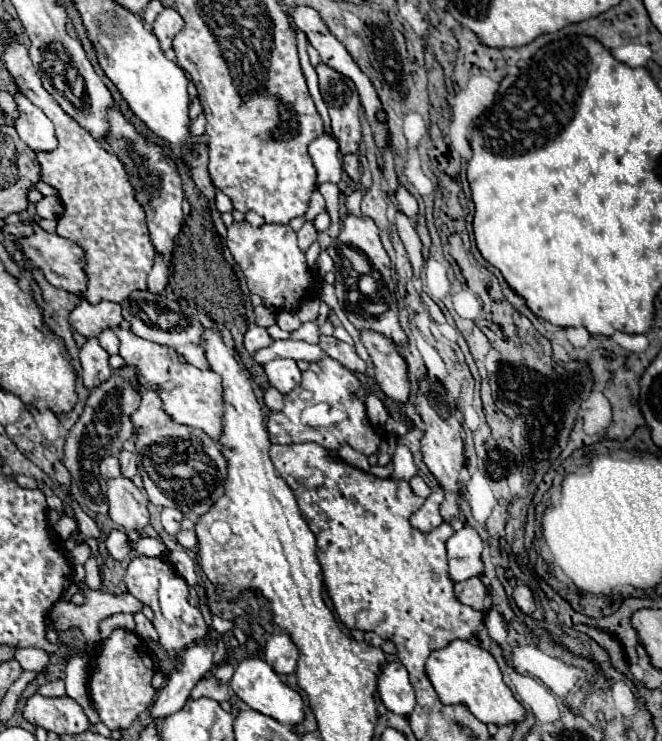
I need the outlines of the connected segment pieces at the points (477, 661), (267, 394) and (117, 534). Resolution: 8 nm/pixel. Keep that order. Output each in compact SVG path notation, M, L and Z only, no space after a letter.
M452 641L444 649L432 651L426 661L426 675L444 705L466 705L486 725L508 725L522 721L526 715L526 709L504 683L496 659L472 641Z
M268 387L264 391L264 403L266 403L266 407L270 411L280 411L282 409L282 393L278 389L274 389L274 387Z
M112 531L104 543L108 555L114 559L114 561L122 561L128 553L130 553L130 539L126 537L126 533L122 531Z

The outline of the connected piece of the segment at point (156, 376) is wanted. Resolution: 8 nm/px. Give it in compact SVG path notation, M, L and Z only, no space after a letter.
M116 327L114 333L120 339L120 357L126 361L126 365L136 369L140 385L152 389L160 397L162 409L176 423L198 427L216 441L218 435L222 435L222 425L220 425L222 385L220 385L220 375L214 375L212 371L200 371L196 367L190 367L178 353L170 351L170 347L162 347L162 345L150 343L146 339L138 339L130 329L124 331L124 329Z

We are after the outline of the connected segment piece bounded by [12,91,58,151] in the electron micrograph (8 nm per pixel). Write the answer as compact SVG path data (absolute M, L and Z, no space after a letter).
M16 91L12 97L18 107L18 117L14 119L14 127L20 139L34 151L52 151L58 145L52 121L38 107L34 107L22 95L22 91Z

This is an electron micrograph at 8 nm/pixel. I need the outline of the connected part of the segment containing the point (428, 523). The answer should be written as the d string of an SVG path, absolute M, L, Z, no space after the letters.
M434 489L430 493L430 497L424 501L424 505L412 513L410 517L410 523L414 529L422 531L422 533L428 533L432 529L436 529L444 519L440 517L440 505L444 501L444 495L442 495L442 489Z

